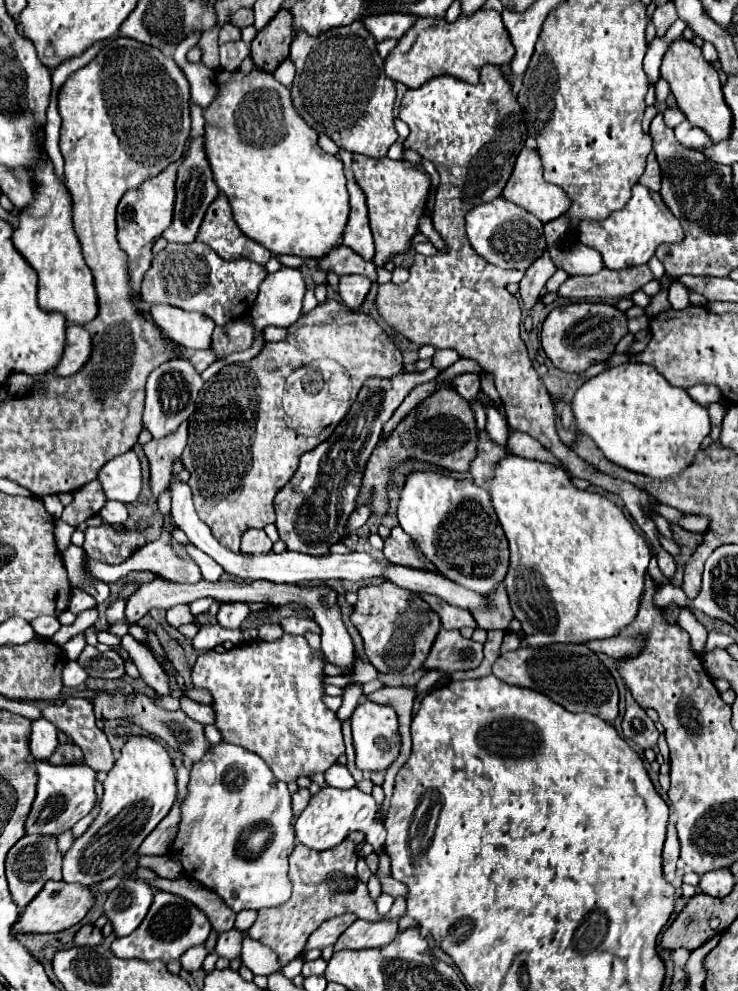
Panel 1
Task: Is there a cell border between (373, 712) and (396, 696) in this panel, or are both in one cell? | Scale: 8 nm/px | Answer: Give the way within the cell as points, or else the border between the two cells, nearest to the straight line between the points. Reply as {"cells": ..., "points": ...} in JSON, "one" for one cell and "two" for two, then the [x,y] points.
{"cells":"two","points":[[363,699],[373,701],[374,703],[390,704],[398,714],[401,737],[400,754],[385,772]]}

